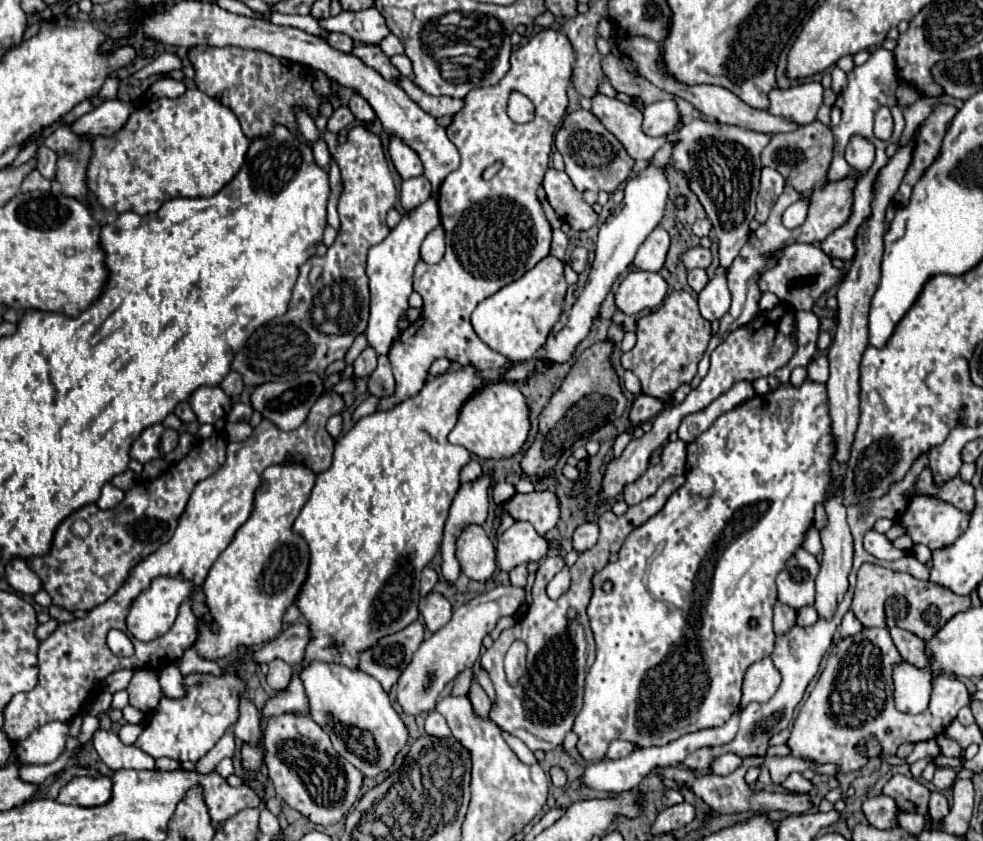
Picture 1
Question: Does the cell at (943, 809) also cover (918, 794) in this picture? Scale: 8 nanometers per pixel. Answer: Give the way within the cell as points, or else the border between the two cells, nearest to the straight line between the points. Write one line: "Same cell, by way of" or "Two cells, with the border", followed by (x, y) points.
Two cells, with the border (928, 815), (928, 804), (930, 794), (932, 793), (932, 789)

